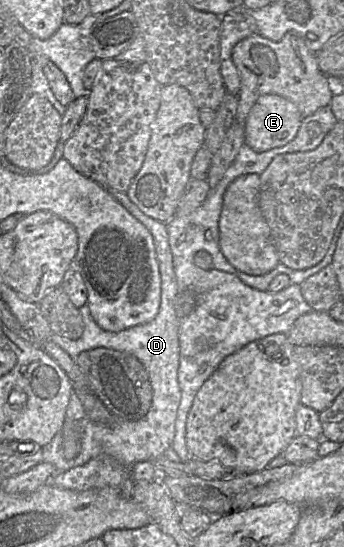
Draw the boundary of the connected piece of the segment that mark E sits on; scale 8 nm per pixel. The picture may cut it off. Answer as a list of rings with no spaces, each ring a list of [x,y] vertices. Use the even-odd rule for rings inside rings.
[[[275,94],[260,95],[243,125],[244,142],[256,152],[282,147],[295,137],[303,118],[288,99]]]

